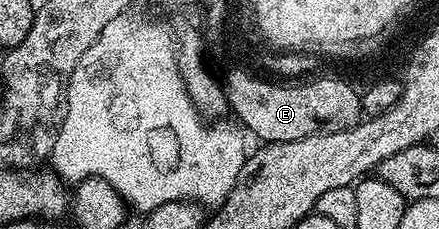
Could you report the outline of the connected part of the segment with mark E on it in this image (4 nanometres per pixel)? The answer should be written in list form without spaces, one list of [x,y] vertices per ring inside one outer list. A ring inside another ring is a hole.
[[[231,71],[225,78],[225,90],[230,114],[235,114],[240,119],[238,122],[244,128],[247,126],[263,143],[297,141],[320,129],[342,129],[360,122],[361,95],[352,85],[315,77],[312,83],[295,81],[290,84],[292,87],[282,87],[282,82],[262,78],[247,71]]]

